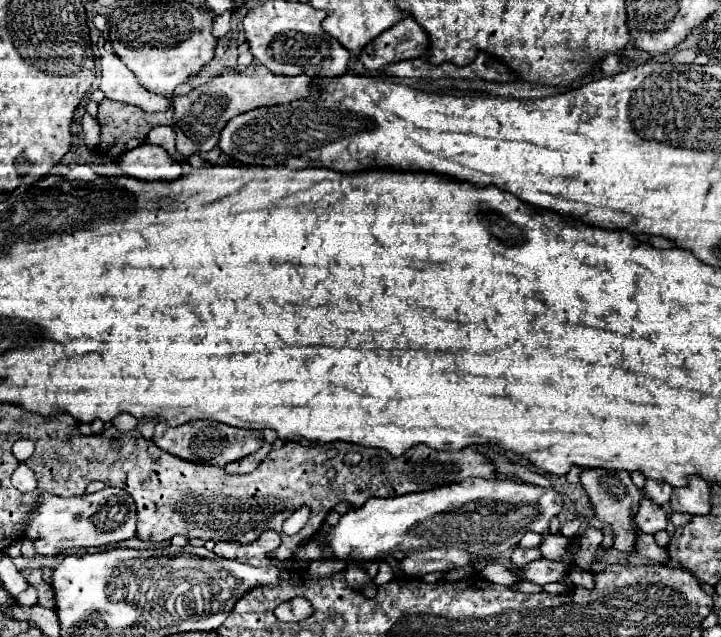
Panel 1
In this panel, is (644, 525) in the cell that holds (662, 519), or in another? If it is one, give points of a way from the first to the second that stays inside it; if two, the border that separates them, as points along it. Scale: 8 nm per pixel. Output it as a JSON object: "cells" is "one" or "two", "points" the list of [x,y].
{"cells":"one","points":[[653,524]]}

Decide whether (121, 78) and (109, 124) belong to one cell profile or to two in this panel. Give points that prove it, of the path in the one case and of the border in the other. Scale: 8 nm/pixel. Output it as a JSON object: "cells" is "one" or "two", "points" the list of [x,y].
{"cells":"two","points":[[106,100],[125,102],[126,104],[139,106],[140,108],[142,108],[142,110],[151,113],[165,112],[166,110],[172,108]]}

